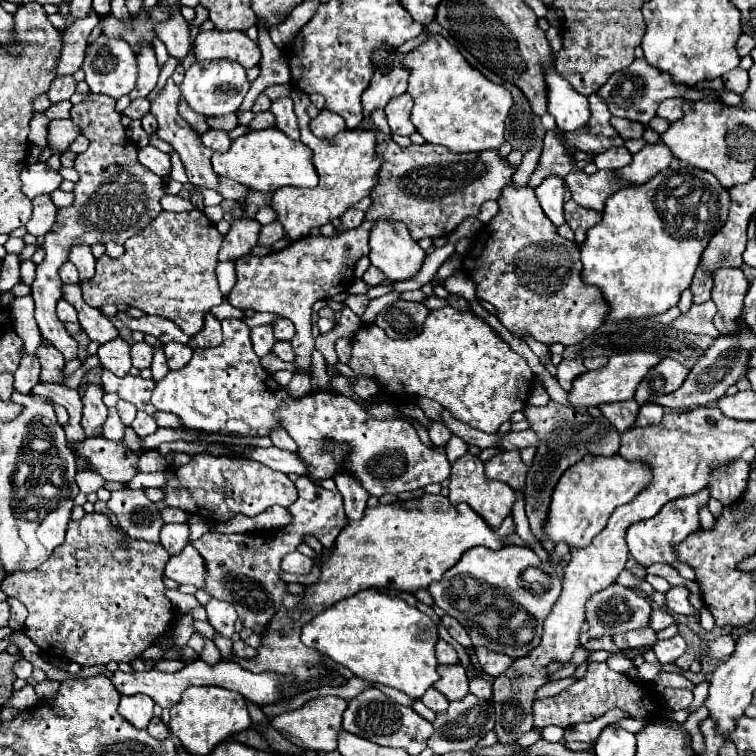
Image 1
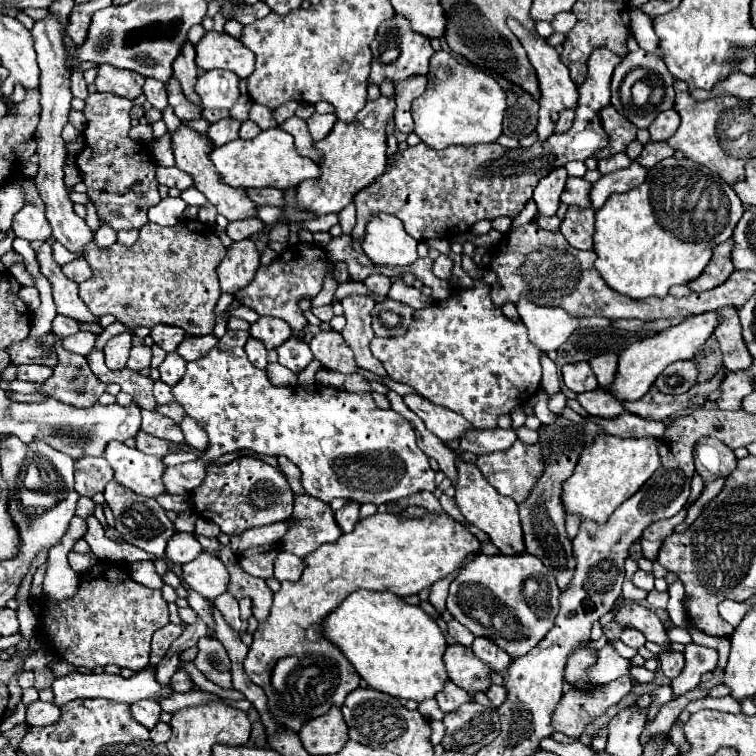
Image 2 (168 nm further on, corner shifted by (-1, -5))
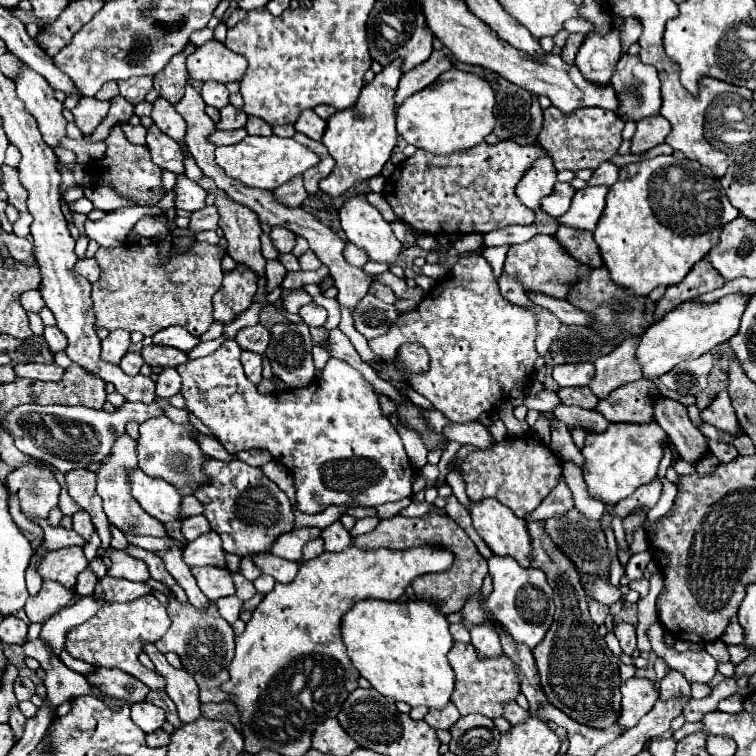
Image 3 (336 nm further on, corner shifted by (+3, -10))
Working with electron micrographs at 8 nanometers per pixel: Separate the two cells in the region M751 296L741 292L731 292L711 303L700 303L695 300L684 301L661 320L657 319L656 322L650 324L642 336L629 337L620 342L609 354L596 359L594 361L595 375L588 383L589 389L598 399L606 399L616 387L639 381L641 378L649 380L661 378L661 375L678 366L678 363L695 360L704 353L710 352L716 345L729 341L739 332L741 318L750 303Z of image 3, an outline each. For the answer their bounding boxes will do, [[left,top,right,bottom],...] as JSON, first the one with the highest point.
[[637,292,750,380],[588,336,643,399]]

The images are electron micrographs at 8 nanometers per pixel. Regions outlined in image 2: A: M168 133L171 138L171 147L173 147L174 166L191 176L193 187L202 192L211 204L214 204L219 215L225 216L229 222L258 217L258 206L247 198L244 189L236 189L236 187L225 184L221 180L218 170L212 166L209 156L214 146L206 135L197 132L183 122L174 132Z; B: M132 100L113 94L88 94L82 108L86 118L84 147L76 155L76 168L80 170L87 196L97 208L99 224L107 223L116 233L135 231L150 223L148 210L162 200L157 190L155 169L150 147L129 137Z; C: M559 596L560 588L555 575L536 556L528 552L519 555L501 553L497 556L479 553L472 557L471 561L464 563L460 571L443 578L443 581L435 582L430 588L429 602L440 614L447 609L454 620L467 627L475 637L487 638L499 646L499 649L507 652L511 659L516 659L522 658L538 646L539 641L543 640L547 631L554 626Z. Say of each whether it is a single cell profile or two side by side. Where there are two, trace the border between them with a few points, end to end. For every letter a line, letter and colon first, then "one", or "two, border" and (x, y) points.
A: one
B: one
C: two, border (457, 572), (450, 581), (447, 590), (445, 598), (446, 608)

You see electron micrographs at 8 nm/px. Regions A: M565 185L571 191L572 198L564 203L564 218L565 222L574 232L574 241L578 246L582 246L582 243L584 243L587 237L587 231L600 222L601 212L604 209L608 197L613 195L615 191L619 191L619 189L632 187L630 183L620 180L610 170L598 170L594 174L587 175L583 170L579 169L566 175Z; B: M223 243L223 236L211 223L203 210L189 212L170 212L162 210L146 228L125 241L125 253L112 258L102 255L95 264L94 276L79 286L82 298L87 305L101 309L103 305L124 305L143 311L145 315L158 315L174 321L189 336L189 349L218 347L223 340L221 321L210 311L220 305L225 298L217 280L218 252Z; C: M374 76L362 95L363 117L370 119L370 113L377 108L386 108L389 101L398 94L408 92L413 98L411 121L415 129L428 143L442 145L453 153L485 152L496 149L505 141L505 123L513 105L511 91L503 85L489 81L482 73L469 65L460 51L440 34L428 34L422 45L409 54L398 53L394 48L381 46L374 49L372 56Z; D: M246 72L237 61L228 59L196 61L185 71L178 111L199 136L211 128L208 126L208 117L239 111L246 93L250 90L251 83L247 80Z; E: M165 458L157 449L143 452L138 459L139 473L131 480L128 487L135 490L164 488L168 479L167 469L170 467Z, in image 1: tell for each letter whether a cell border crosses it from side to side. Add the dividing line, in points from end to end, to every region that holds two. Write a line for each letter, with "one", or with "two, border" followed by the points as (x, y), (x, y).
A: two, border (571, 199), (581, 206), (600, 213)
B: two, border (209, 312), (204, 316), (203, 327), (189, 337)
C: two, border (405, 55), (402, 58), (402, 63), (409, 73), (406, 85), (407, 91)
D: two, border (182, 95), (191, 108), (207, 117)
E: two, border (166, 470), (152, 472), (139, 472)

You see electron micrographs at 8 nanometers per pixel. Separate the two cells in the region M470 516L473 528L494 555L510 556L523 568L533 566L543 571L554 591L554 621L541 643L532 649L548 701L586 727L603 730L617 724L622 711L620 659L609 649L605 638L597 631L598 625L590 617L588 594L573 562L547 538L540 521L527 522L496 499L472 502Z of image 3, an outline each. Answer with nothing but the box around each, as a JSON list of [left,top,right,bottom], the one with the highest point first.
[[470,498,533,568],[528,521,622,730]]

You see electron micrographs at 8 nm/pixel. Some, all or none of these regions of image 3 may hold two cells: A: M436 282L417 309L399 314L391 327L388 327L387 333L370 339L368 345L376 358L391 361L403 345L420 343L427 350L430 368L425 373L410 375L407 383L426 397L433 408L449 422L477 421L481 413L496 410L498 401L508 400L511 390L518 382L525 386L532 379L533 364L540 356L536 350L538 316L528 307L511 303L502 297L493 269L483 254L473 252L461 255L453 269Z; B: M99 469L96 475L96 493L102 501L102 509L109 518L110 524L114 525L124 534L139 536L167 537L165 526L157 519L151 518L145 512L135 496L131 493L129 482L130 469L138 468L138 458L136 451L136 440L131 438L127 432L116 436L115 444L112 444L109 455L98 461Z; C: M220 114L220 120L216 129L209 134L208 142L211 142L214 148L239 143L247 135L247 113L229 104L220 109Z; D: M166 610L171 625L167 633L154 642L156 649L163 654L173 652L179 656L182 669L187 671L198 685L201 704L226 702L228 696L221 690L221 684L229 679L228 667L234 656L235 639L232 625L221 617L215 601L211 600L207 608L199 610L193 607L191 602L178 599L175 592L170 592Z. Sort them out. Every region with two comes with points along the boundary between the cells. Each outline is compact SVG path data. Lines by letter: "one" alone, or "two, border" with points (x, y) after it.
A: one
B: one
C: two, border (244, 128), (230, 129), (216, 129)
D: one

